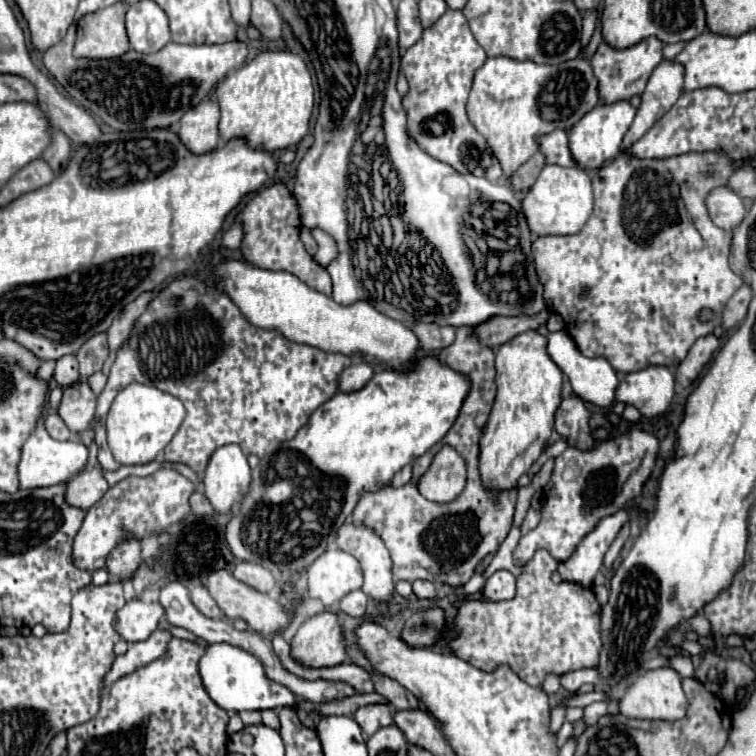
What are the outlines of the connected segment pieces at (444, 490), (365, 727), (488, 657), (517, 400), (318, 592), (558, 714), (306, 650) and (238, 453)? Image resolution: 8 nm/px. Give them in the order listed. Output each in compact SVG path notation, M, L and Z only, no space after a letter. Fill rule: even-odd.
M443 445L431 467L419 477L419 493L435 503L451 503L465 489L467 465L465 459L449 445Z
M373 703L359 707L353 717L365 735L373 735L377 729L393 725L393 709L389 703Z
M539 549L529 563L521 565L513 599L489 601L481 597L461 605L453 619L455 637L449 643L451 653L481 671L509 665L533 687L539 687L549 673L563 675L595 667L601 651L601 607L591 589L571 581L553 583L551 573L555 569L557 561L545 549Z
M527 331L511 341L503 343L495 355L495 369L497 369L497 397L489 415L489 421L483 427L481 435L481 455L479 455L479 471L481 481L487 491L511 491L517 487L521 475L529 473L531 465L539 459L545 449L545 443L553 431L553 415L557 405L561 403L561 383L563 373L547 355L547 337L539 335L537 331Z
M327 549L307 569L309 597L319 599L325 607L339 603L347 593L361 589L363 573L355 557L341 549Z
M553 707L553 709L551 709L551 725L549 725L551 733L557 733L563 723L565 723L565 709Z
M323 611L307 619L291 639L291 657L303 667L333 667L343 663L347 655L337 615Z
M225 445L213 453L205 469L205 497L221 515L231 513L249 491L251 467L239 445Z

